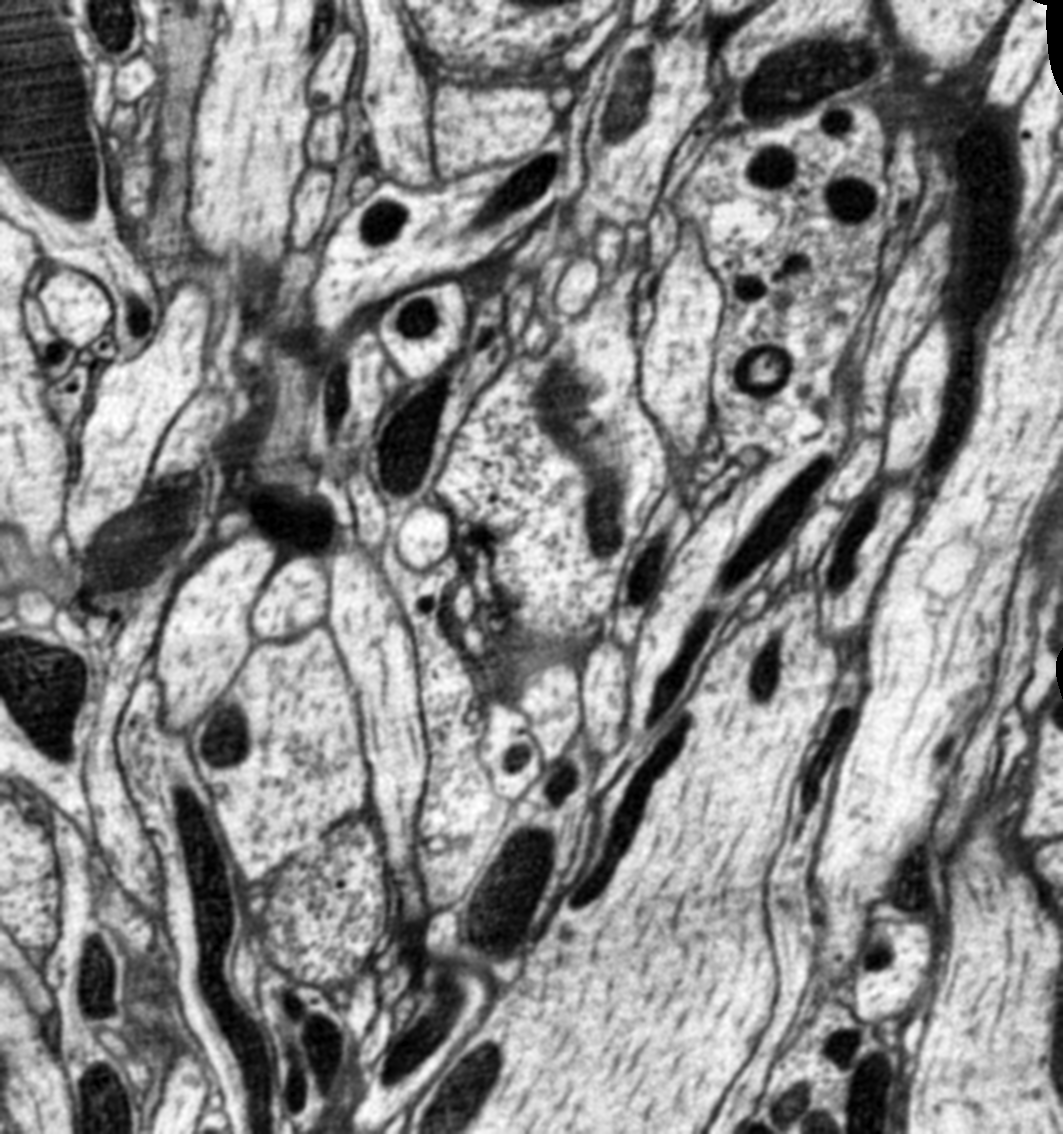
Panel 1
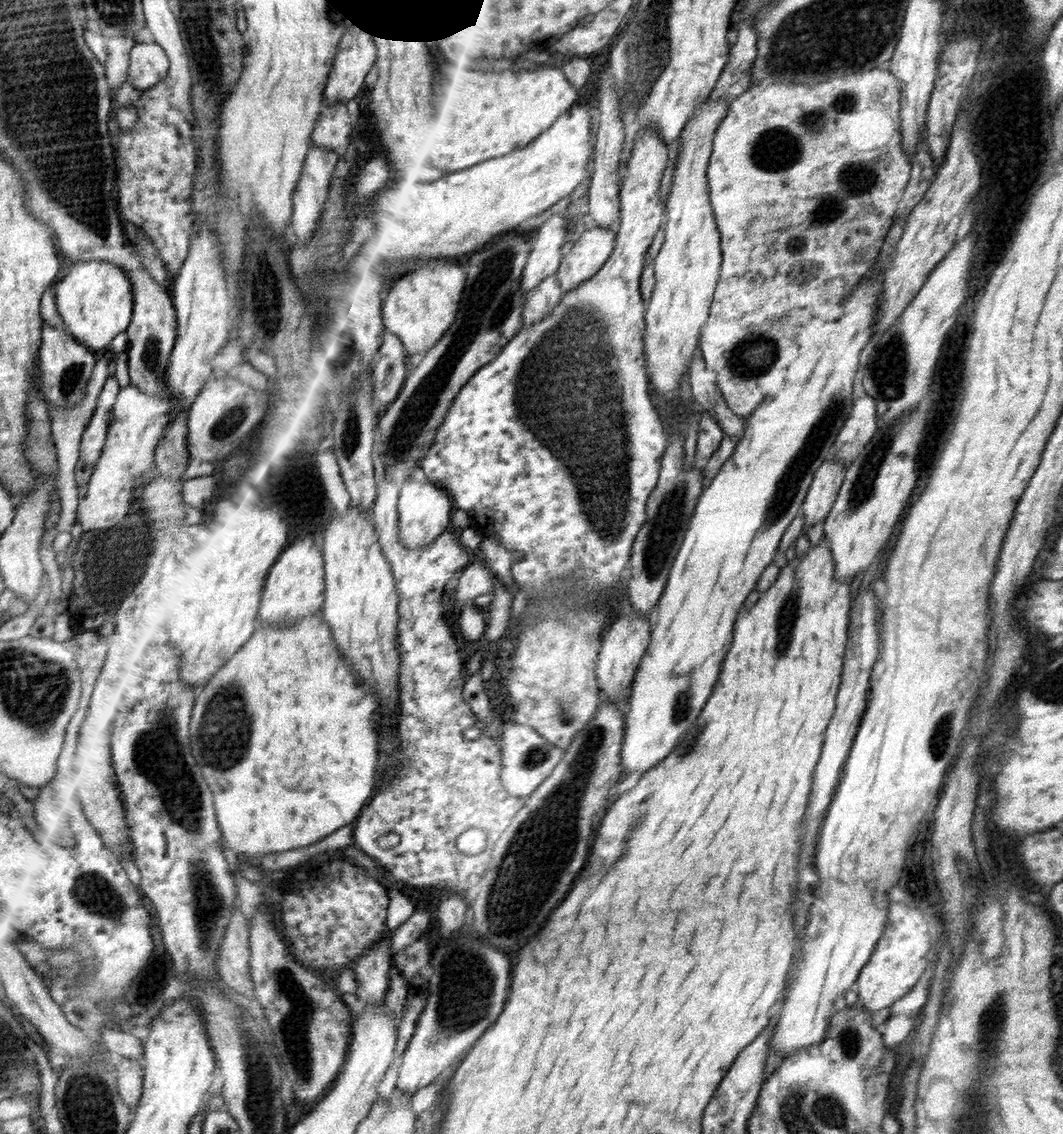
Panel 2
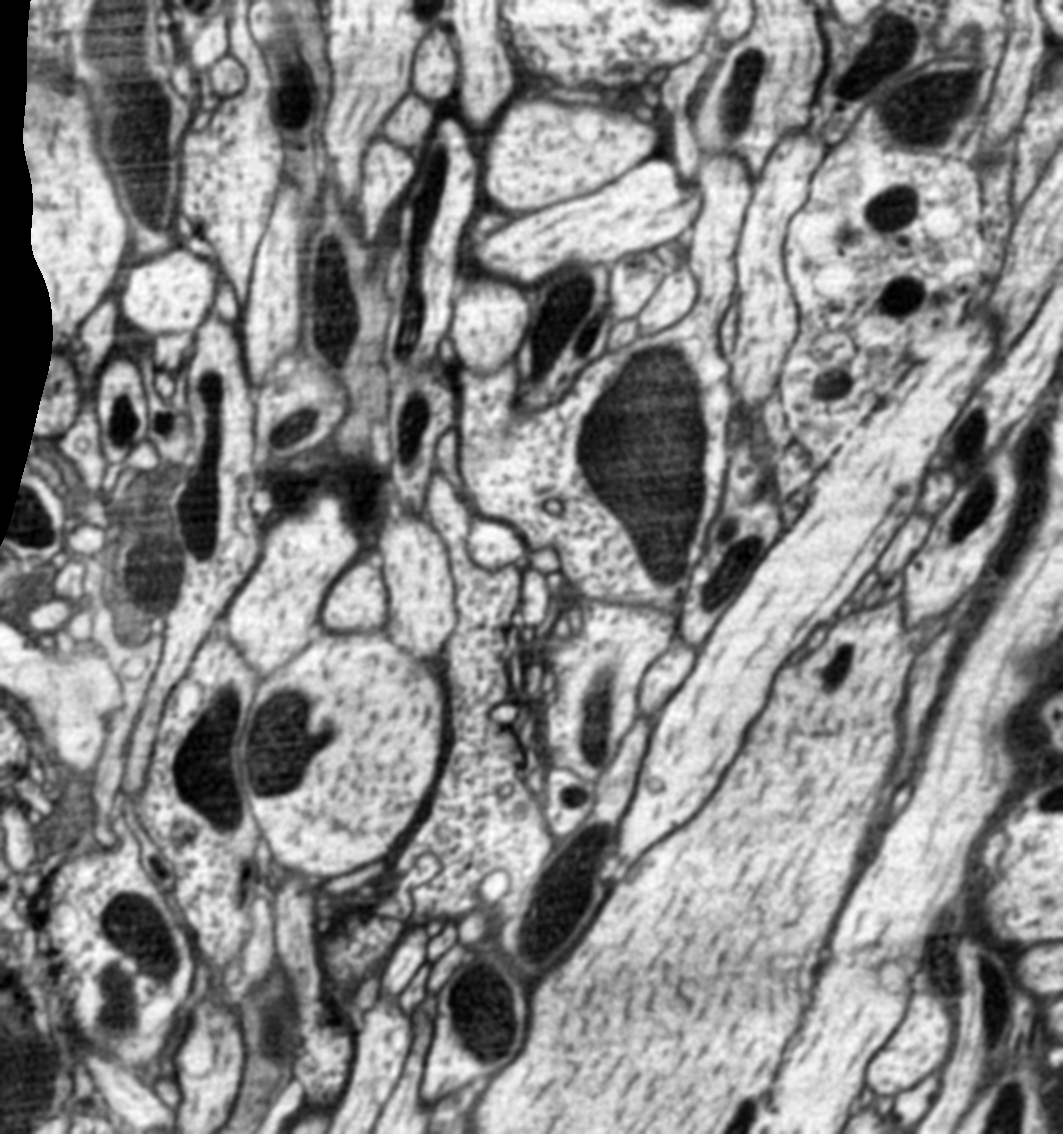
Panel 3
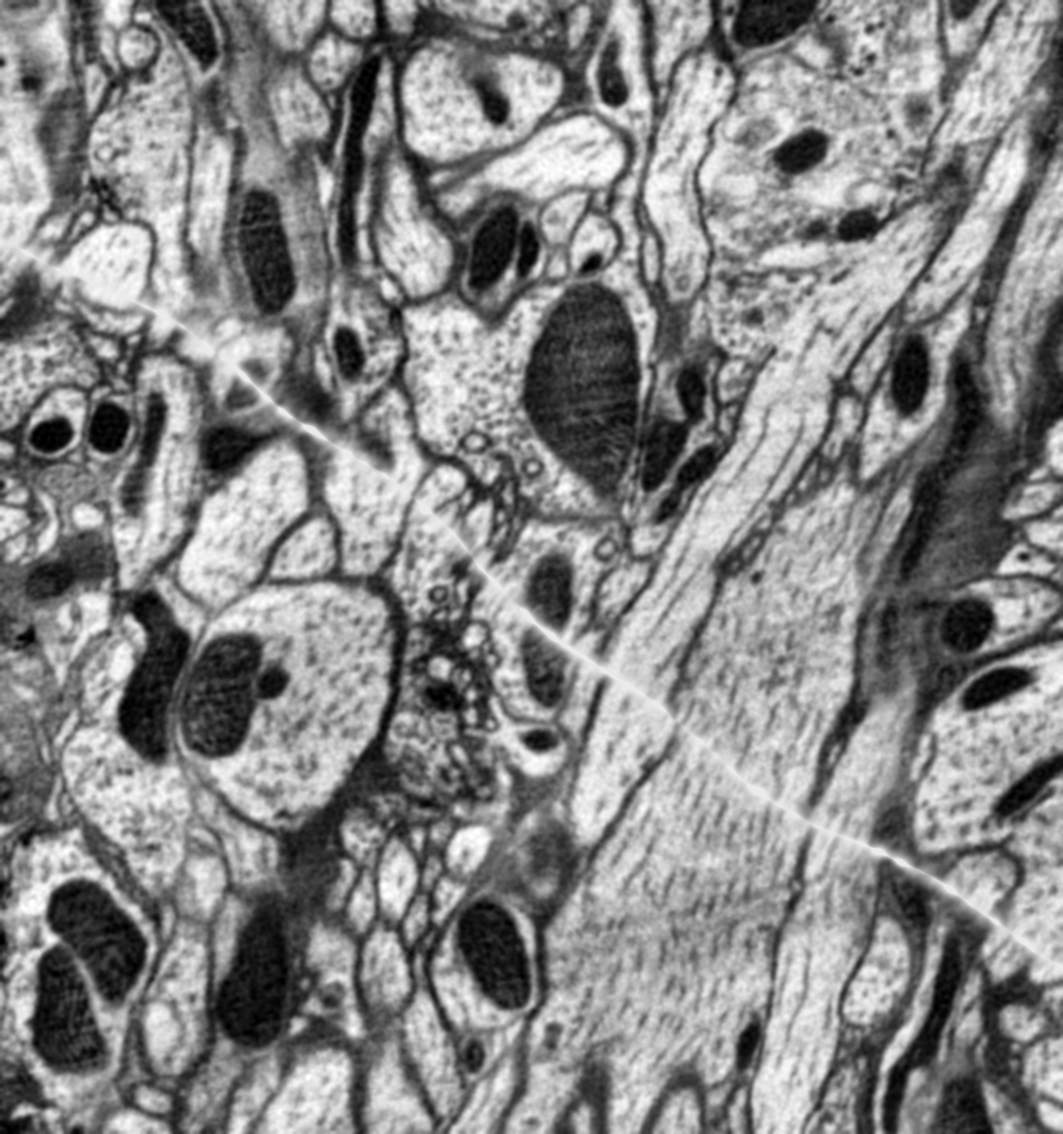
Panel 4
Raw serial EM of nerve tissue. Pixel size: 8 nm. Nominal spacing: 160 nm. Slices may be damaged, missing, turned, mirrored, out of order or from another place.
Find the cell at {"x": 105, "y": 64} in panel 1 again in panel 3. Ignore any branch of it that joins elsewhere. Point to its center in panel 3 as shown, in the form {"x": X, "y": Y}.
{"x": 215, "y": 45}

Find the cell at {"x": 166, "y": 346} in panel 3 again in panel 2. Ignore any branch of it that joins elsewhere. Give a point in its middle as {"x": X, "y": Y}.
{"x": 68, "y": 426}

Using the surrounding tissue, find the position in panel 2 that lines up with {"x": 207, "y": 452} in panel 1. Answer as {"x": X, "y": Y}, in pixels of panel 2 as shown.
{"x": 212, "y": 464}

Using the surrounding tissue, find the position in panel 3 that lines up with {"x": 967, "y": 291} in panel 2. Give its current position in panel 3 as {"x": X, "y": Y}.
{"x": 1044, "y": 389}

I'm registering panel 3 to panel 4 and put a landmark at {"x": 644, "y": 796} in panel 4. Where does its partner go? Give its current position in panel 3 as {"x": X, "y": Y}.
{"x": 671, "y": 850}

